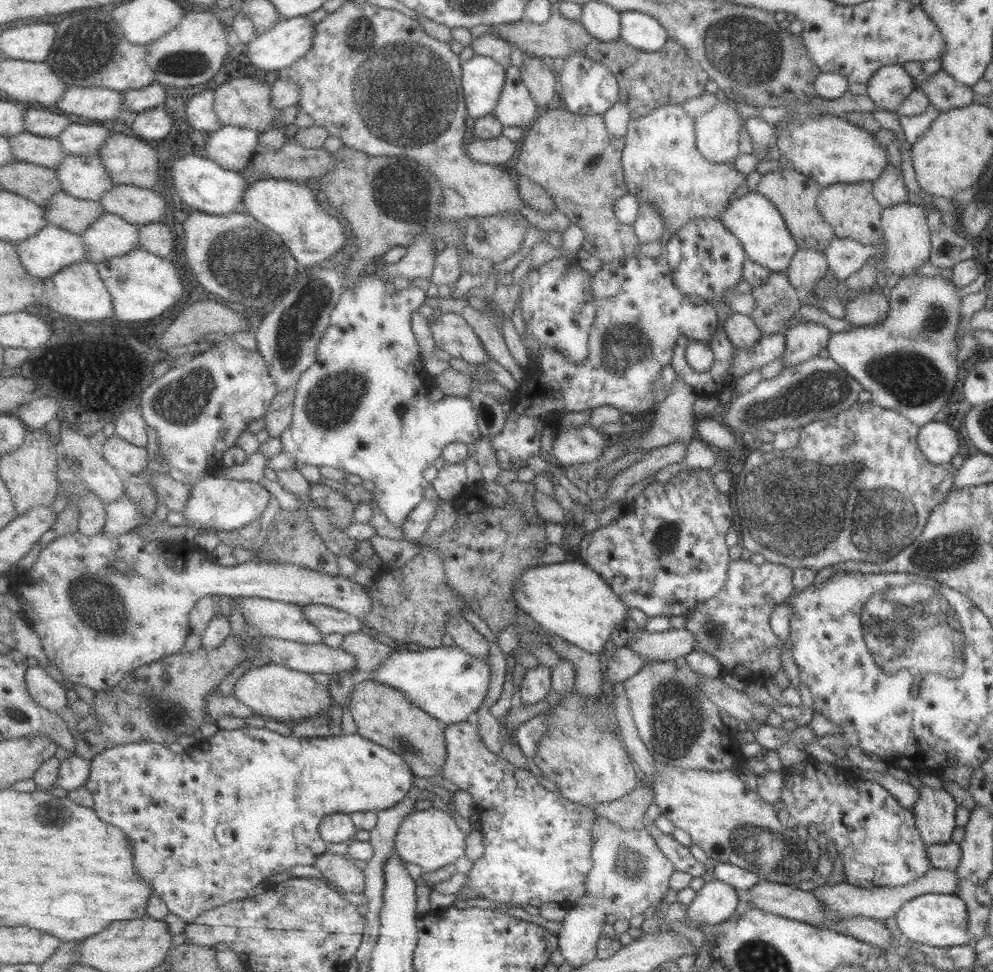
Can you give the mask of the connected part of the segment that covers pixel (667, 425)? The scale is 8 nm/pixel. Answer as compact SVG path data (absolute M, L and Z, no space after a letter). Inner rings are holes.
M676 377L666 398L656 405L651 428L642 435L637 448L645 452L676 441L688 444L694 434L694 402L698 397L686 382Z

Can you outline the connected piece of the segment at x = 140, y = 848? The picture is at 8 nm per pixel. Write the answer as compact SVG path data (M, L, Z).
M246 725L239 730L219 729L207 741L208 750L196 747L194 751L180 754L173 752L167 744L154 741L134 742L109 748L92 761L91 779L87 782L87 787L94 793L97 802L95 809L99 815L110 824L123 828L131 836L136 849L136 866L141 875L152 883L155 894L168 904L170 911L189 923L196 922L209 910L251 898L254 888L258 884L268 882L268 878L274 874L289 872L295 866L316 867L318 860L329 851L329 842L321 832L322 823L327 816L336 813L353 815L355 812L383 811L395 807L408 798L408 792L414 788L414 776L417 776L400 753L376 741L368 740L368 737L362 736L359 732L350 735L304 738L297 734L284 736L280 732L265 727L256 728L256 726Z

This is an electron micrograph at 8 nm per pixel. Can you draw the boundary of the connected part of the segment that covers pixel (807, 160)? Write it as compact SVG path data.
M830 114L802 123L784 120L775 126L775 139L789 167L816 180L823 187L837 183L874 182L889 164L887 148L882 148L874 135L846 119Z

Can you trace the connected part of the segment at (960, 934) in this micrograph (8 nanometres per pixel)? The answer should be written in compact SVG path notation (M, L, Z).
M955 893L921 894L906 901L895 915L904 940L935 947L962 946L973 942L973 936L968 930L967 904Z

